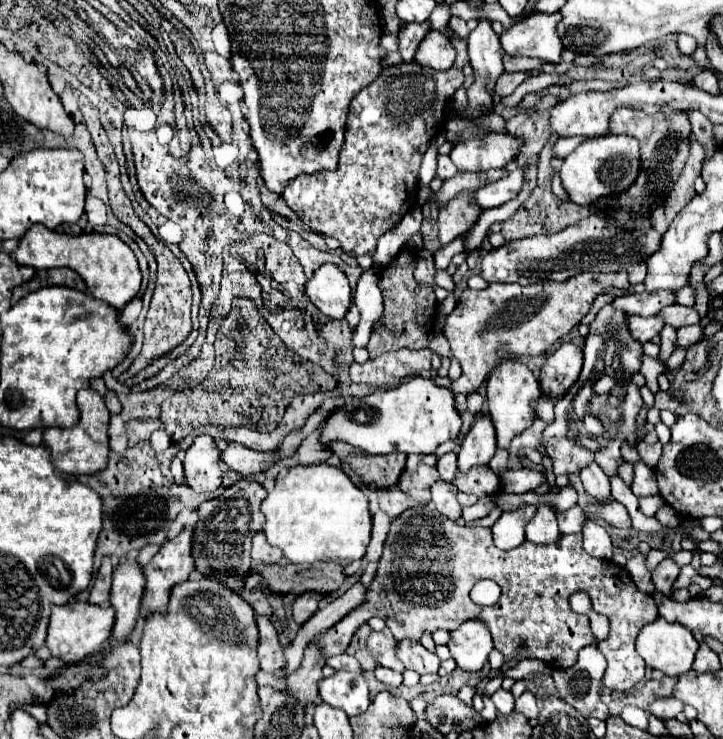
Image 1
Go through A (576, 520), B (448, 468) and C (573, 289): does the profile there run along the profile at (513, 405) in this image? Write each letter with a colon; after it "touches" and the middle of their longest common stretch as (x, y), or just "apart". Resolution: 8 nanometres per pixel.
A: apart
B: apart
C: touches (498, 359)

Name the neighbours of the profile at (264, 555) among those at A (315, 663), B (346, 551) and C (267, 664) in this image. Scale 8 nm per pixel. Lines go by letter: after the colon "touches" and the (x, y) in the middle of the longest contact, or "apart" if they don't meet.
A: apart
B: touches (273, 545)
C: apart

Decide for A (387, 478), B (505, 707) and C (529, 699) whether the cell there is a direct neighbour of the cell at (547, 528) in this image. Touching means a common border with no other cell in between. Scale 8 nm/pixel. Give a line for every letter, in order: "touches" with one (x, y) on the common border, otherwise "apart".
A: apart
B: apart
C: apart

